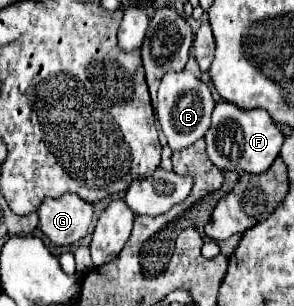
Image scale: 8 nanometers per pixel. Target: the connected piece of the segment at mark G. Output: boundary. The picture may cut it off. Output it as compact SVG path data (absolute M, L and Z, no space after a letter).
M63 194L57 200L47 198L37 214L41 232L55 246L69 246L87 236L93 220L93 204L81 200L77 194Z

